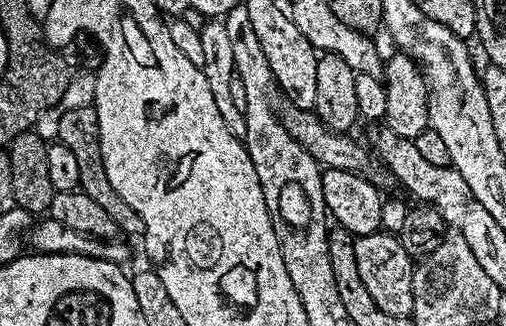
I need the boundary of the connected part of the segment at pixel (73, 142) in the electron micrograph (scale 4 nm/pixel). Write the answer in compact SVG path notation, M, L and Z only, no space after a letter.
M95 105L64 110L62 120L58 124L56 138L62 144L66 144L66 148L70 148L70 153L77 160L78 180L80 181L79 190L86 196L90 196L90 200L94 200L106 211L107 215L110 216L110 220L114 220L116 229L121 235L143 235L142 216L138 216L138 212L134 212L134 208L130 208L130 204L126 204L126 200L122 200L122 196L118 192L114 192L114 184L110 184L110 180L106 176L106 164L102 160L98 112Z

